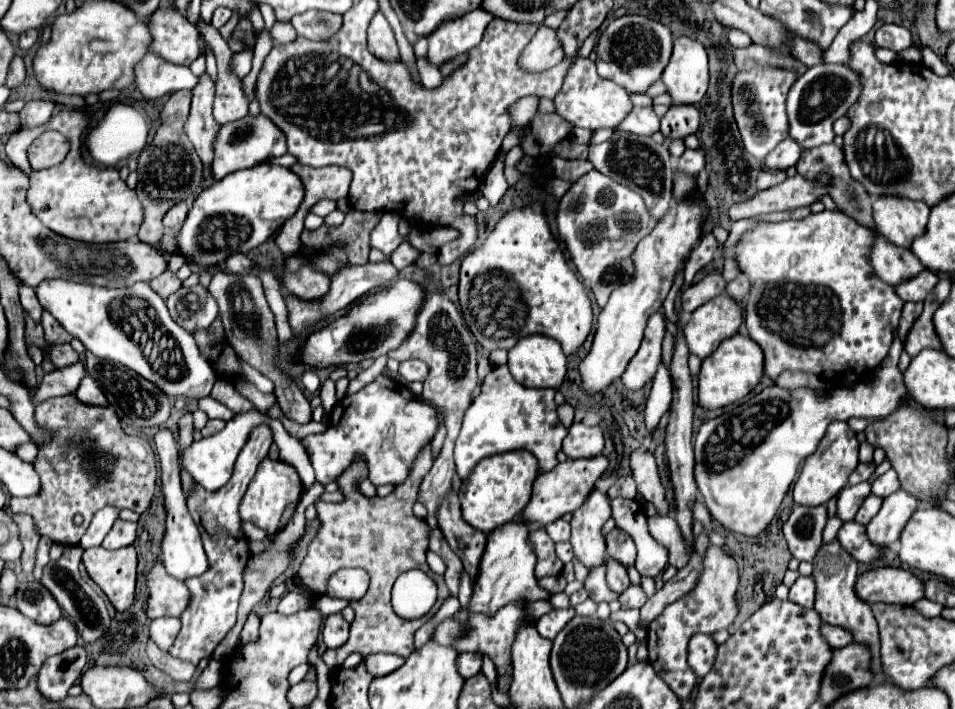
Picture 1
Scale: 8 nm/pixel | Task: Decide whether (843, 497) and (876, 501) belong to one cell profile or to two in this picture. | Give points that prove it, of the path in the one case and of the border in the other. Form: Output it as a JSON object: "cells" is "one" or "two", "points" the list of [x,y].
{"cells":"two","points":[[854,520],[856,514],[858,513],[858,510],[860,509],[860,506],[864,503],[864,500],[866,500],[866,498],[871,493]]}

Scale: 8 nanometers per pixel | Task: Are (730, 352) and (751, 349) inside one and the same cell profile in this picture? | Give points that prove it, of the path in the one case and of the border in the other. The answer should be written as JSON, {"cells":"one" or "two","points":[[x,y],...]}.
{"cells":"one","points":[[745,359]]}

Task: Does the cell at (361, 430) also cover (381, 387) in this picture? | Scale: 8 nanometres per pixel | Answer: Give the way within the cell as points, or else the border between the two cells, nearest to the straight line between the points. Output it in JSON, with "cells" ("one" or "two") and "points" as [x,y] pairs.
{"cells":"one","points":[[366,426]]}

